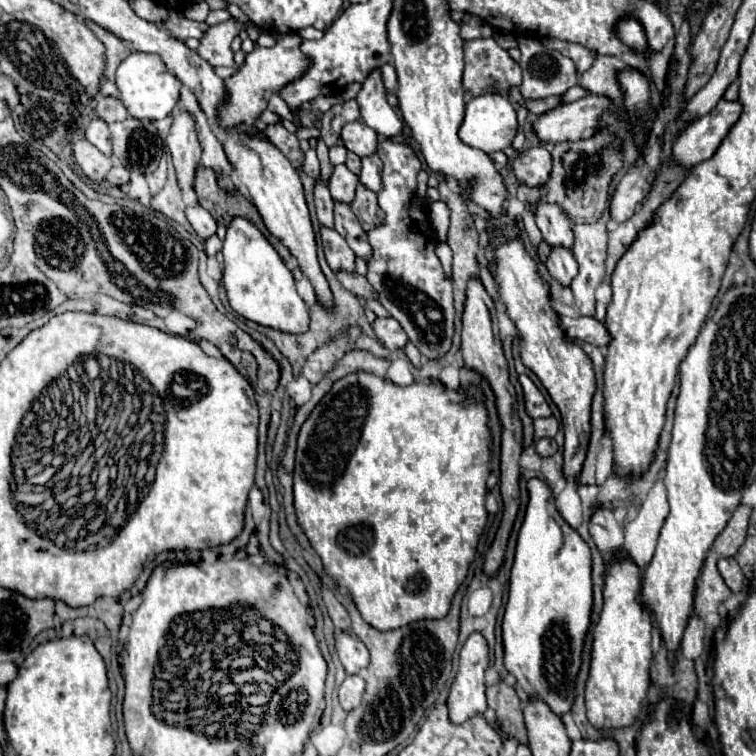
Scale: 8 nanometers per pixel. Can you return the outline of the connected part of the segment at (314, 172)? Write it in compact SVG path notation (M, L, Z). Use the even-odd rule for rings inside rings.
M309 149L309 151L305 153L303 171L305 171L309 177L313 177L313 179L317 179L317 177L321 175L321 167L319 167L319 159L317 159L317 153L315 153L315 149Z

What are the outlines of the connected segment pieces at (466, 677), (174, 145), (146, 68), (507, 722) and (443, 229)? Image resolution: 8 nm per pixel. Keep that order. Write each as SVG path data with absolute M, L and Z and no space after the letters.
M473 633L461 649L461 661L457 677L451 685L447 707L453 723L465 723L467 719L487 711L483 673L489 665L489 649L481 633Z
M187 111L173 115L173 125L167 135L169 151L173 155L173 165L177 169L177 179L181 189L193 187L195 169L201 159L201 145L197 139L195 121Z
M135 51L117 69L117 89L131 117L155 121L155 119L165 119L173 111L173 107L179 101L181 83L165 69L165 65L157 55Z
M493 685L487 687L489 707L497 713L497 723L507 737L517 739L517 743L527 743L527 729L521 711L521 699L513 687Z
M443 201L431 203L429 217L431 217L431 227L433 227L437 239L445 241L447 239L447 227L449 227L449 209L447 209L447 205Z

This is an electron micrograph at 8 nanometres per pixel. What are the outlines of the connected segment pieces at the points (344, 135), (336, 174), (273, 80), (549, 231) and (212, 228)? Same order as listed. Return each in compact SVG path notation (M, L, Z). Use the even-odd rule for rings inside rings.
M363 121L345 123L343 131L341 131L341 139L343 139L345 147L349 151L357 153L359 157L373 155L377 149L377 133L371 127L367 127Z
M337 165L333 169L333 175L329 179L329 191L335 201L351 203L355 197L355 187L359 183L359 177L353 175L345 165Z
M297 33L283 35L275 47L267 49L267 47L257 45L255 51L245 57L245 65L235 75L225 79L225 85L229 91L229 101L221 107L221 115L219 115L219 121L223 127L229 129L233 125L247 123L251 127L251 131L255 131L255 119L265 109L269 97L277 91L281 91L287 83L293 83L295 79L299 79L299 75L303 75L303 71L307 71L307 67L311 67L311 59L307 59L307 55L303 55L301 43L303 43L303 39Z
M535 203L535 223L543 235L543 239L555 247L555 245L563 245L567 249L571 249L573 245L573 231L571 231L571 221L567 219L567 215L563 215L563 211L559 211L559 207L555 207L555 203Z
M199 203L189 205L189 207L185 209L185 215L187 215L189 223L193 225L193 229L195 229L203 239L211 237L211 235L217 231L217 221L215 221L215 219L211 217L211 213L209 213L207 209L203 209Z

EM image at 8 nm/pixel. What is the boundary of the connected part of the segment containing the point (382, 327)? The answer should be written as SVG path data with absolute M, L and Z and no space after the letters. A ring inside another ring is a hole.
M377 317L373 321L373 331L377 339L389 349L403 349L407 343L407 335L403 327L393 317Z

